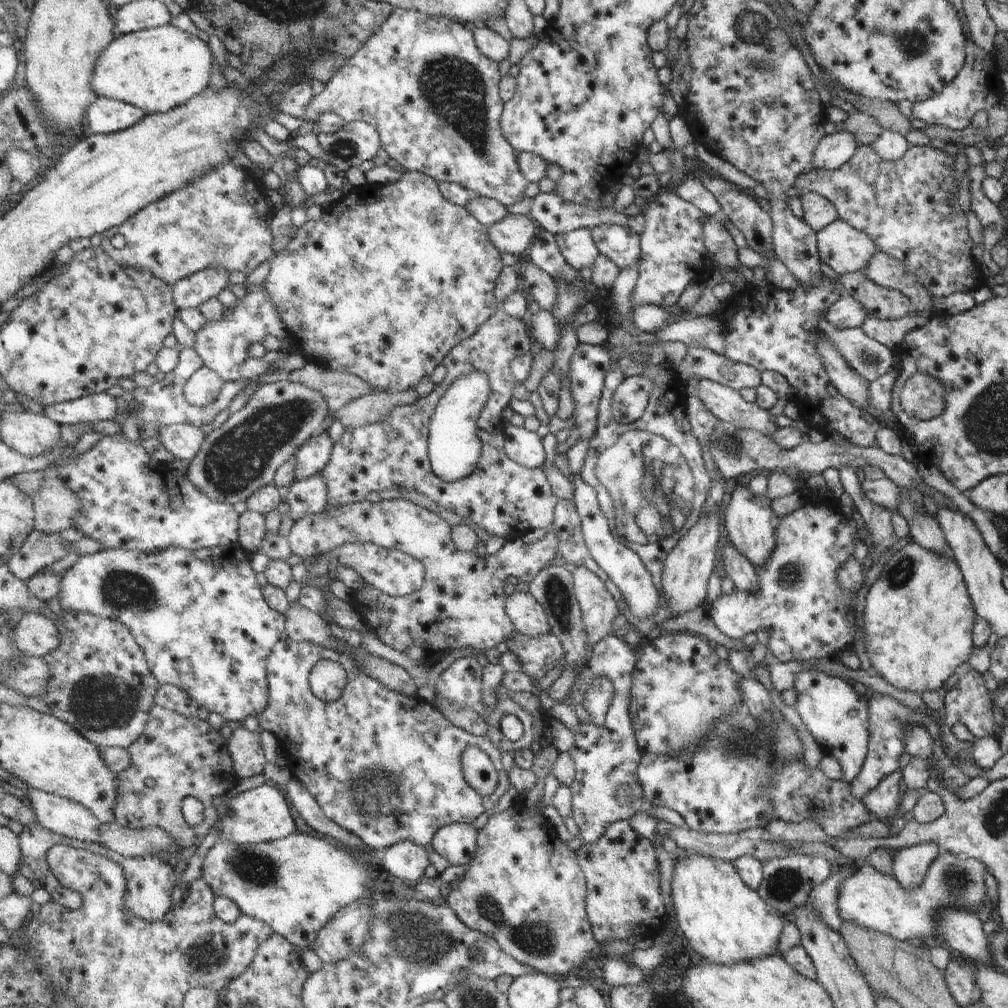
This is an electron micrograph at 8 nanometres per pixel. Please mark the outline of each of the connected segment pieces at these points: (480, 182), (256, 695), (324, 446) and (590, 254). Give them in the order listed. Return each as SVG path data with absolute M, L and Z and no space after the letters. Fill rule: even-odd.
M396 8L391 16L383 23L379 32L376 32L367 42L349 59L347 64L340 68L335 76L325 84L321 93L312 97L307 106L305 118L312 122L317 122L322 113L337 113L346 123L355 121L365 121L375 125L382 138L382 148L385 149L390 158L394 158L405 171L417 171L425 173L434 178L438 183L456 182L466 189L471 190L474 195L491 197L507 206L508 204L519 204L525 198L525 190L529 181L519 168L518 153L509 144L502 129L502 114L505 108L505 101L500 95L501 64L499 61L488 57L477 44L473 33L465 22L455 22L455 20L444 16L433 16L427 13Z
M231 544L218 547L205 547L196 551L181 547L171 547L162 551L141 552L129 549L105 549L94 555L83 555L69 568L62 578L62 589L59 594L60 603L65 611L81 611L97 616L107 617L111 620L121 621L126 624L131 632L137 636L138 643L143 644L147 652L147 660L151 660L151 668L155 676L159 676L162 685L165 682L185 689L201 709L220 714L226 723L234 722L243 724L247 716L258 717L270 703L270 688L268 685L269 656L274 651L275 645L285 638L286 616L267 604L262 586L257 584L255 570L251 566L250 553L242 547Z
M323 432L312 436L295 454L296 475L299 481L318 475L331 462L335 443Z
M577 229L570 233L561 233L556 235L556 241L571 266L578 271L588 268L593 272L599 250L592 237L592 229Z

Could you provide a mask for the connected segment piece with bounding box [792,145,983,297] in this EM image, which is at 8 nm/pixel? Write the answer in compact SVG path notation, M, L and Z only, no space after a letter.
M859 145L853 156L838 169L808 168L795 178L792 186L799 196L814 192L829 200L839 219L870 236L879 251L901 261L904 269L916 276L921 286L934 297L947 296L953 292L971 293L977 284L983 283L983 276L971 258L974 242L968 235L966 214L957 203L958 187L951 174L954 159L955 156L947 156L939 149L923 145L911 146L902 157L886 161L879 158L871 147Z

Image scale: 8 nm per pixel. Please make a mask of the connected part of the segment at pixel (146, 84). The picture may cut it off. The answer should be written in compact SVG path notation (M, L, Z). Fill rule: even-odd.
M169 24L115 37L96 62L92 88L99 97L131 103L145 109L147 114L164 113L187 103L190 98L205 91L210 86L212 68L213 52L207 43Z

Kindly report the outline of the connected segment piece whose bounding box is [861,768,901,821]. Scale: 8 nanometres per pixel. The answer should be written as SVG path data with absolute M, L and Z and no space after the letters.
M897 768L891 774L888 774L884 779L879 781L879 784L866 794L861 802L862 805L874 814L880 820L887 820L889 816L893 816L899 806L899 777L900 770Z

